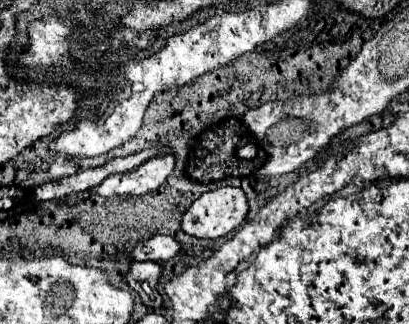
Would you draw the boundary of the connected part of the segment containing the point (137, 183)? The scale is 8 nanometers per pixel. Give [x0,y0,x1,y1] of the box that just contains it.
[93,156,175,196]

